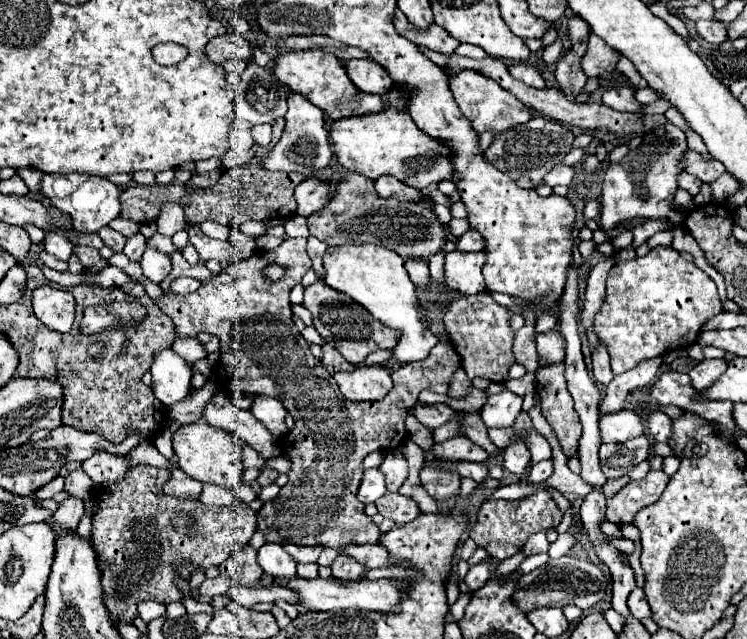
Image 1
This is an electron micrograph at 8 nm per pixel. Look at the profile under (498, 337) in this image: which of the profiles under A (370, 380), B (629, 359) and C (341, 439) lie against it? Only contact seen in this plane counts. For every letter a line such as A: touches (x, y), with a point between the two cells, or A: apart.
A: apart
B: apart
C: touches (456, 353)

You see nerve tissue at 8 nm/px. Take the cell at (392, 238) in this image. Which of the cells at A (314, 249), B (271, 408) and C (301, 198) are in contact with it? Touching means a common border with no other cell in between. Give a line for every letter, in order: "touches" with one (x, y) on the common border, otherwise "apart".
A: touches (320, 239)
B: apart
C: touches (326, 204)

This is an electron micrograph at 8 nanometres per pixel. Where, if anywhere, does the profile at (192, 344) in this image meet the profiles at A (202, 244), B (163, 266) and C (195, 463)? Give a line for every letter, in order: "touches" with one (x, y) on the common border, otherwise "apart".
A: apart
B: apart
C: apart

